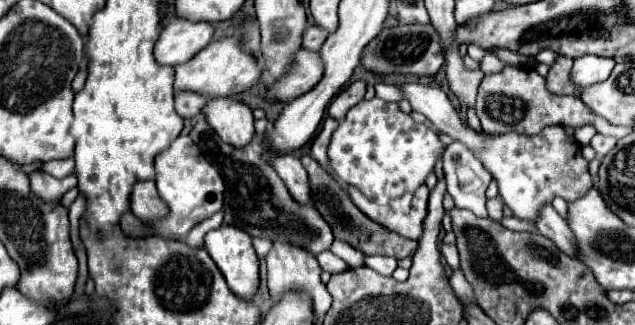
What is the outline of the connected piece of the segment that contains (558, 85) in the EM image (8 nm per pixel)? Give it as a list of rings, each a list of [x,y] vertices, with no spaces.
[[[560,56],[556,60],[556,64],[550,68],[548,76],[546,76],[546,86],[554,92],[554,94],[570,94],[570,96],[580,96],[580,88],[576,88],[570,82],[570,66],[572,66],[572,58]]]

